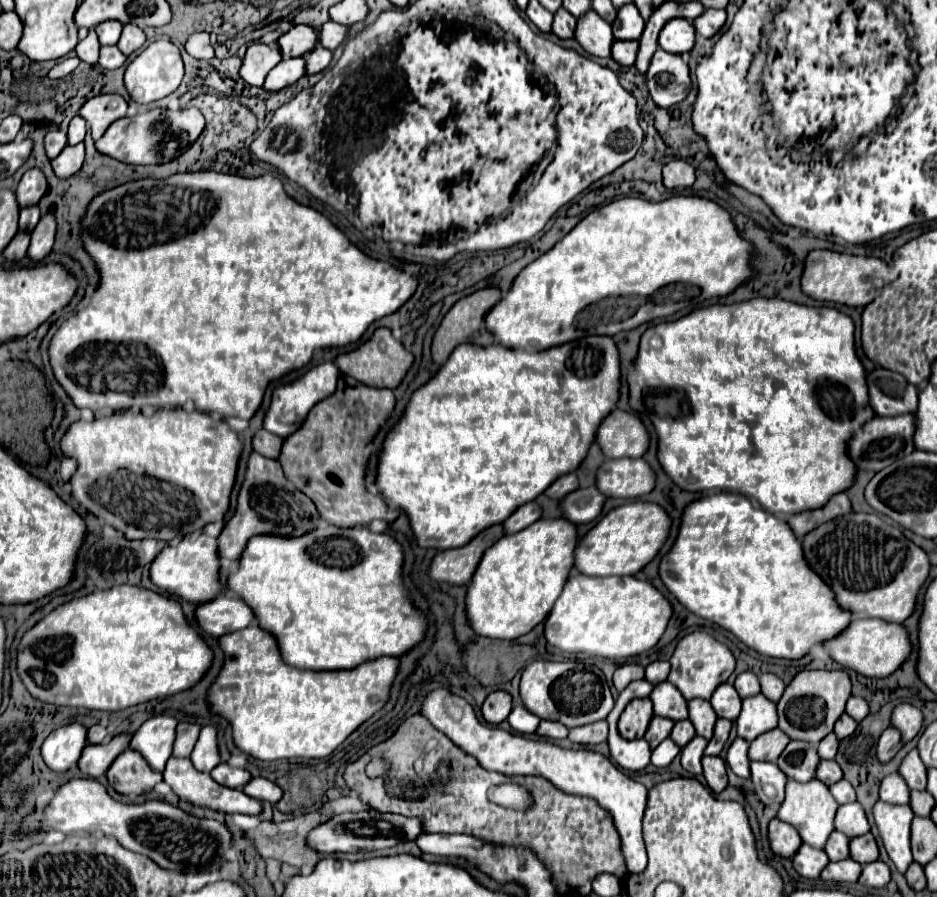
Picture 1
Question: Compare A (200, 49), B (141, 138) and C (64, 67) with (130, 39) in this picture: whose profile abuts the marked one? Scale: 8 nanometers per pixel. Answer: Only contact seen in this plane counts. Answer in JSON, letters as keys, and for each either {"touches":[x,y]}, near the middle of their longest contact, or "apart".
{"A":"apart","B":"apart","C":"apart"}

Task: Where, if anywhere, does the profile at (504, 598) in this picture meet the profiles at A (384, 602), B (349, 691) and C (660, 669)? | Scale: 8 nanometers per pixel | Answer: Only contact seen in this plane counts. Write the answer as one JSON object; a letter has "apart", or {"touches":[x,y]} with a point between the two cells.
{"A":"apart","B":"apart","C":"apart"}

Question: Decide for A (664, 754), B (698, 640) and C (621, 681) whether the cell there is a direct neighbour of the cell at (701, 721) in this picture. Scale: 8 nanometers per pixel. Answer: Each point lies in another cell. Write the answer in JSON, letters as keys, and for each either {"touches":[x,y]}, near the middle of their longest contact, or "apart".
{"A":"apart","B":{"touches":[699,698]},"C":"apart"}

